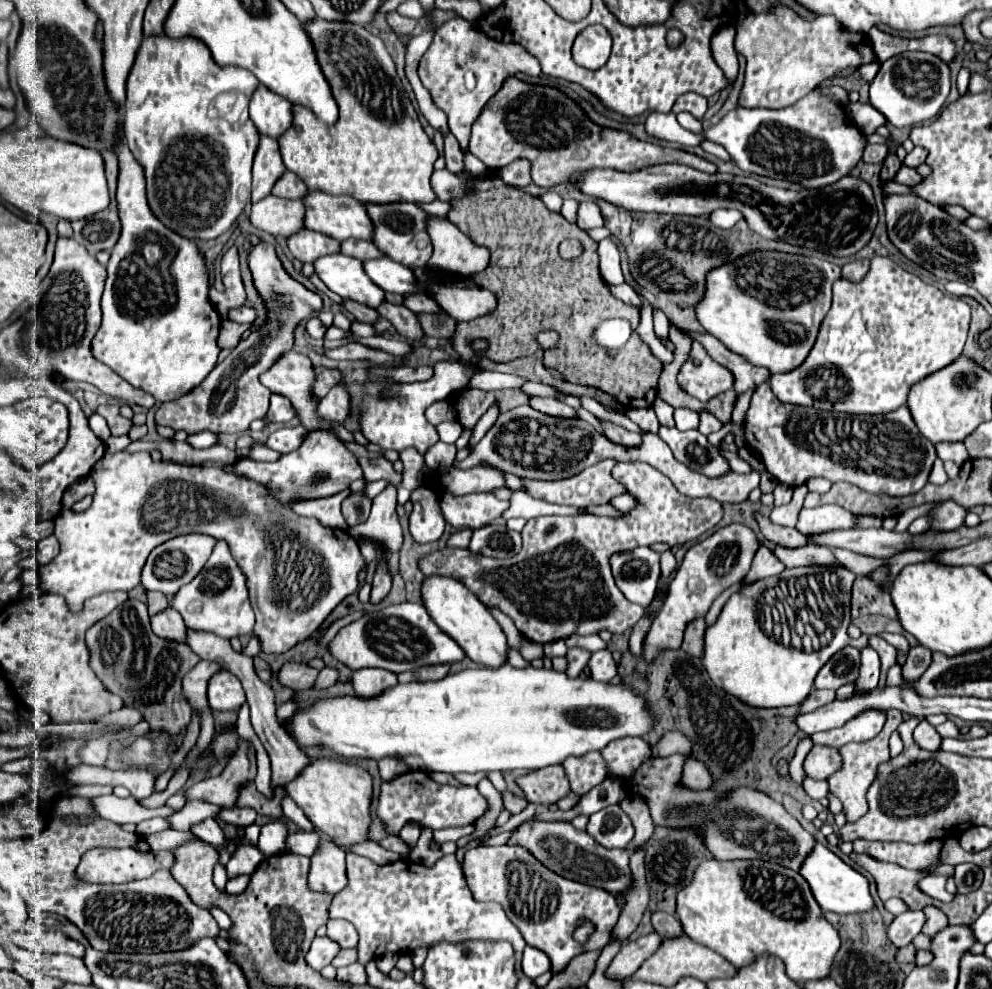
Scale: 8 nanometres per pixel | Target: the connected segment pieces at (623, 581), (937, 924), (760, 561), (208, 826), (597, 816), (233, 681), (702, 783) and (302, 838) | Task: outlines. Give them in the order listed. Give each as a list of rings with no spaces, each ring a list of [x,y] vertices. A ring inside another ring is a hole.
[[[613,554],[611,568],[617,588],[627,600],[647,608],[655,598],[655,586],[661,576],[659,558],[633,558],[633,554]]]
[[[925,908],[925,910],[927,910],[925,912],[927,922],[923,926],[923,934],[933,938],[937,932],[941,932],[947,926],[947,916],[941,910],[937,910],[937,908]]]
[[[761,546],[755,554],[755,560],[753,560],[753,566],[749,570],[749,574],[745,576],[745,584],[751,584],[759,578],[765,578],[765,576],[773,576],[773,574],[779,574],[785,570],[785,564],[767,548],[767,546]]]
[[[207,818],[203,822],[197,822],[189,828],[191,834],[195,834],[199,840],[203,840],[205,844],[211,844],[211,846],[221,846],[225,842],[225,836],[223,836],[223,830],[219,828],[217,820],[213,818]]]
[[[607,806],[591,814],[585,830],[605,848],[625,848],[635,834],[631,820],[619,806]]]
[[[223,670],[217,672],[209,680],[209,706],[213,710],[239,710],[245,704],[245,692],[243,686],[239,684],[239,678],[233,676],[231,672]]]
[[[689,758],[685,762],[685,768],[683,768],[683,784],[687,788],[693,788],[693,790],[709,788],[713,784],[713,780],[711,780],[711,772],[709,772],[707,764]]]
[[[317,830],[313,832],[293,832],[289,834],[287,838],[287,852],[289,854],[297,854],[297,856],[307,856],[311,858],[317,850],[319,850],[319,844],[321,844],[321,834]]]

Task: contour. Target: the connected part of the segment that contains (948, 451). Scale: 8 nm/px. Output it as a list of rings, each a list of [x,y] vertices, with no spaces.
[[[939,442],[935,444],[937,448],[937,456],[945,462],[945,460],[953,460],[957,466],[963,464],[963,460],[969,460],[967,448],[963,442]]]

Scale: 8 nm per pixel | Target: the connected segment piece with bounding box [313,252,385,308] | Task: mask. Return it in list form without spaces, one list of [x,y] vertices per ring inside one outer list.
[[[335,252],[315,260],[313,268],[325,286],[341,298],[349,298],[371,308],[377,308],[385,300],[385,292],[363,272],[361,260]]]

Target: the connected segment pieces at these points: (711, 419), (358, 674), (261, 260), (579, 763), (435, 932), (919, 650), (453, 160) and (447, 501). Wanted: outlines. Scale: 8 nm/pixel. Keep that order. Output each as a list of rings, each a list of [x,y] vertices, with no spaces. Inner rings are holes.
[[[701,412],[701,424],[699,424],[699,432],[701,434],[711,434],[711,432],[717,432],[719,428],[721,428],[723,424],[715,418],[715,416],[711,416],[709,412]]]
[[[363,668],[363,670],[353,672],[355,694],[363,698],[377,696],[379,692],[385,692],[387,688],[393,688],[395,682],[397,682],[395,674],[387,670],[379,670],[379,668]]]
[[[257,244],[249,254],[249,268],[255,286],[269,308],[269,320],[265,324],[267,330],[263,330],[265,336],[249,336],[241,340],[237,348],[233,348],[229,356],[209,372],[207,380],[203,380],[199,388],[193,388],[191,392],[187,392],[187,396],[181,396],[179,400],[163,402],[155,412],[157,424],[169,426],[173,430],[185,430],[187,434],[197,434],[201,430],[217,434],[243,434],[249,430],[249,424],[253,420],[267,414],[271,392],[259,382],[259,374],[265,372],[281,354],[293,348],[293,328],[299,320],[315,314],[315,310],[319,310],[323,302],[319,294],[307,290],[285,272],[273,244]]]
[[[589,752],[587,756],[581,758],[571,756],[563,762],[563,768],[569,778],[571,790],[579,796],[587,794],[593,786],[601,784],[601,780],[609,778],[607,764],[599,752]]]
[[[347,854],[347,878],[349,884],[343,892],[339,892],[331,904],[329,904],[329,920],[331,918],[341,918],[347,920],[355,926],[359,932],[359,946],[357,946],[357,962],[367,966],[371,960],[383,956],[385,952],[393,954],[407,954],[413,952],[419,946],[435,946],[441,940],[447,942],[463,942],[469,938],[477,940],[511,940],[515,952],[517,952],[517,968],[519,968],[519,958],[525,948],[525,940],[515,928],[515,924],[505,916],[503,908],[495,902],[477,902],[471,898],[471,892],[465,884],[465,876],[457,864],[455,854],[443,856],[433,868],[427,868],[423,864],[411,862],[411,860],[397,860],[393,864],[379,866],[371,862],[369,858],[357,856],[357,854]]]
[[[917,646],[915,650],[909,650],[907,662],[903,666],[903,680],[907,682],[917,680],[927,670],[927,664],[931,664],[931,650],[927,650],[925,646]]]
[[[445,134],[445,162],[447,162],[447,170],[453,174],[459,174],[463,170],[463,152],[455,136],[451,134]]]
[[[435,476],[429,478],[427,486],[437,492],[439,506],[441,506],[445,520],[457,530],[461,530],[461,528],[471,528],[471,530],[483,528],[509,508],[509,502],[497,500],[491,492],[455,496],[445,488],[441,490],[441,482],[437,482]]]

